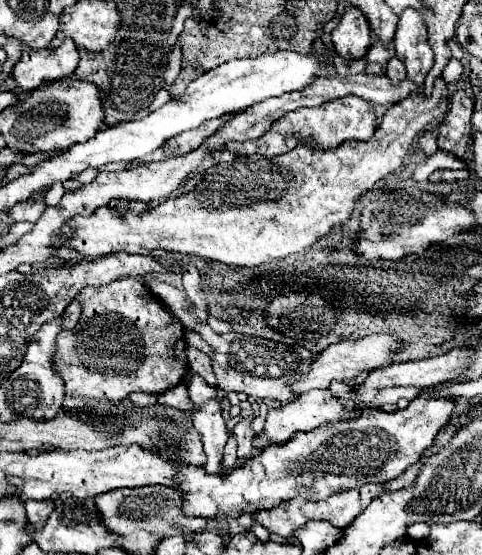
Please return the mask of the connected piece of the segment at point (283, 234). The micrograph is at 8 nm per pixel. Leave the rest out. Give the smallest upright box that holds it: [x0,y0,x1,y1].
[57,80,447,266]

